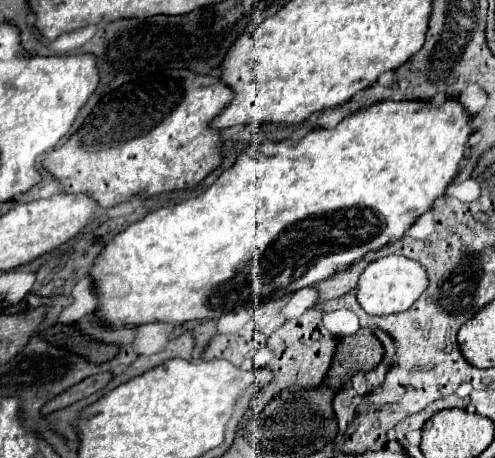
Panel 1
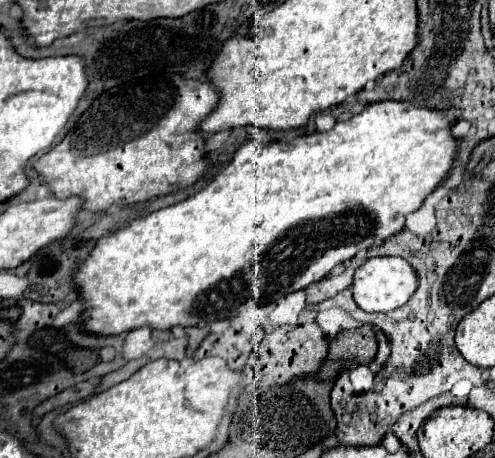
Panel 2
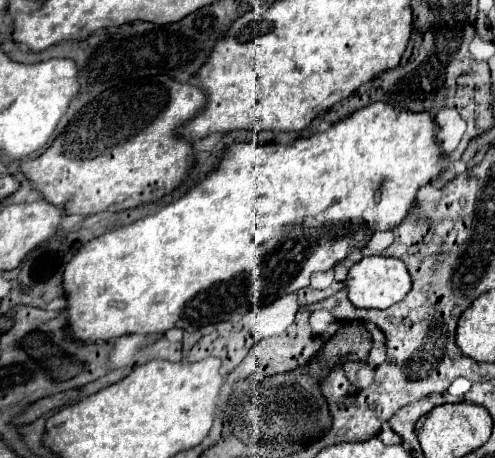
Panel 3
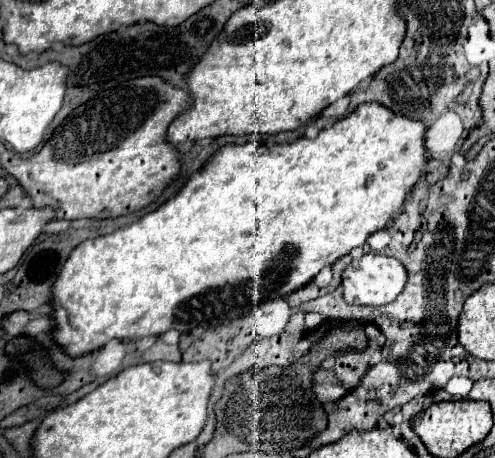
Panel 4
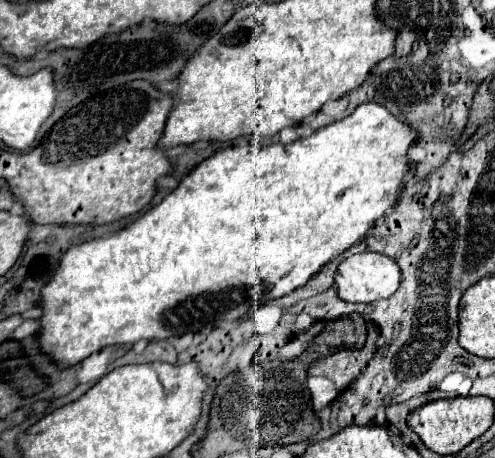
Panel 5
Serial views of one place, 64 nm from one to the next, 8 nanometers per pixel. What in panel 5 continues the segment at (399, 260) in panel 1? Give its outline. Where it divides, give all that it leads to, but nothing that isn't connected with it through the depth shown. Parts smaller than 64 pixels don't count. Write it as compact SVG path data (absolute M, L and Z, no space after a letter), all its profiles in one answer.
M360 252L352 254L346 260L340 262L336 274L334 274L334 286L342 300L346 302L376 302L380 298L388 298L398 290L400 284L400 268L396 262L384 254L378 252Z

